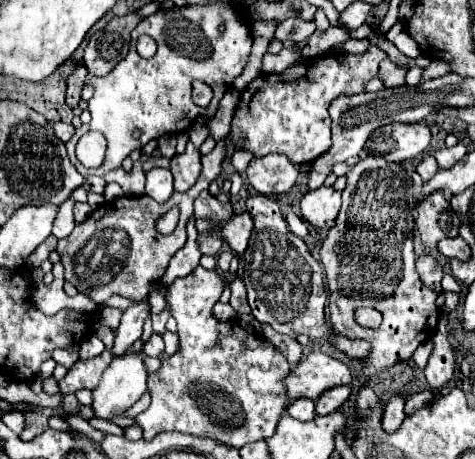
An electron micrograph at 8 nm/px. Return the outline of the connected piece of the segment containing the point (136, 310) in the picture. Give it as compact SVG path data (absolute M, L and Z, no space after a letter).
M139 301L137 305L129 307L125 313L123 313L123 321L117 329L117 337L115 337L115 343L113 343L113 349L111 349L111 355L113 357L121 357L127 353L127 349L137 341L141 339L141 333L143 333L143 321L147 317L147 311L149 311L149 303L147 301Z

